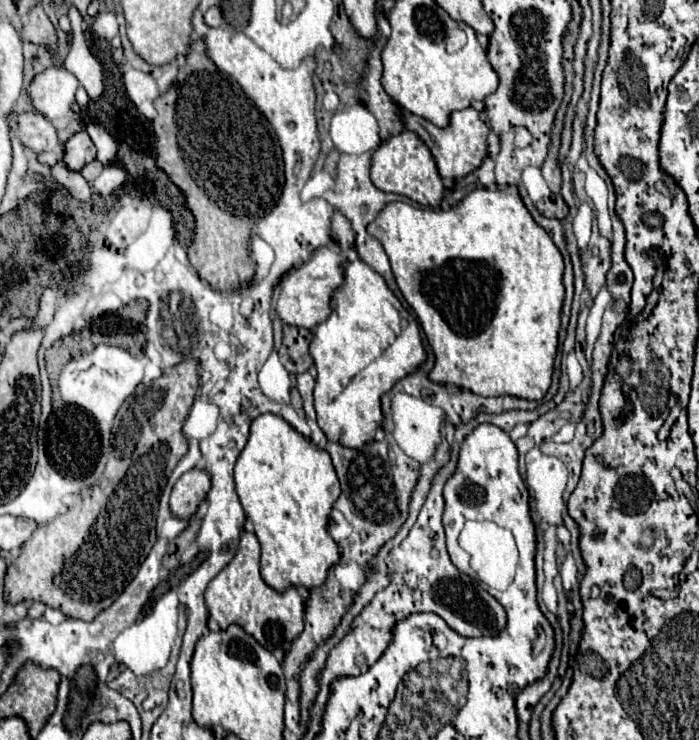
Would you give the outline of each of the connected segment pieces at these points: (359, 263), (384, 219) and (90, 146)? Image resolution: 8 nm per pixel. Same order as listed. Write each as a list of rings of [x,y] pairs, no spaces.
[[[359,258],[347,260],[343,264],[343,284],[333,292],[329,318],[317,324],[313,332],[309,354],[313,356],[317,368],[313,390],[317,424],[331,442],[347,448],[361,448],[365,442],[373,440],[375,430],[381,426],[383,420],[381,396],[391,390],[397,380],[415,372],[425,362],[425,350],[415,318],[401,306],[395,294],[387,288],[385,280]]]
[[[507,186],[507,190],[475,188],[449,210],[415,207],[401,201],[389,202],[379,212],[379,216],[367,226],[367,232],[383,244],[383,248],[389,256],[391,268],[393,268],[395,282],[397,282],[403,298],[409,302],[409,306],[417,314],[419,324],[427,334],[429,346],[433,348],[433,354],[435,354],[435,366],[429,372],[429,378],[433,382],[455,384],[455,386],[467,388],[479,396],[511,394],[511,396],[519,396],[525,400],[541,400],[545,396],[545,392],[551,386],[553,362],[555,362],[555,354],[557,354],[557,334],[559,334],[559,326],[561,326],[561,306],[563,306],[563,296],[565,296],[565,288],[561,282],[563,280],[563,258],[561,258],[561,252],[557,250],[557,246],[553,244],[553,240],[549,238],[549,234],[541,226],[537,226],[535,220],[531,218],[531,214],[527,212],[515,186]]]
[[[85,130],[75,132],[65,144],[63,144],[63,162],[69,170],[81,172],[83,164],[89,164],[95,160],[95,144],[91,142],[89,134]]]

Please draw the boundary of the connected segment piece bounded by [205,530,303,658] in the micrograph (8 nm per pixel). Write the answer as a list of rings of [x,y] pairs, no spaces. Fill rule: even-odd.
[[[243,530],[235,558],[207,584],[205,604],[223,630],[233,622],[239,622],[239,626],[243,626],[261,646],[279,652],[277,656],[281,658],[281,652],[287,652],[293,638],[303,632],[303,600],[295,586],[279,594],[265,584],[259,574],[259,552],[257,536]]]

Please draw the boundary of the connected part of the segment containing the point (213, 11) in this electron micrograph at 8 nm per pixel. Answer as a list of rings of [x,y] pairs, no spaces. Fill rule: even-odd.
[[[213,6],[213,8],[209,8],[205,12],[205,24],[213,26],[213,28],[217,28],[217,26],[223,24],[223,16],[221,16],[221,10],[217,6]]]

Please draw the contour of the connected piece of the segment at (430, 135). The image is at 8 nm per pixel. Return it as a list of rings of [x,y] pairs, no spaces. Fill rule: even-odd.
[[[465,108],[465,110],[459,110],[459,112],[453,112],[449,116],[449,124],[447,128],[439,128],[435,124],[431,124],[429,120],[421,118],[421,116],[415,116],[415,114],[403,114],[401,116],[401,122],[407,130],[415,132],[431,150],[433,154],[433,160],[437,164],[437,170],[439,170],[439,176],[447,182],[447,180],[455,180],[455,178],[461,178],[465,174],[469,174],[471,170],[475,170],[487,156],[487,134],[489,134],[489,128],[481,116],[481,112],[477,112],[475,108]]]

